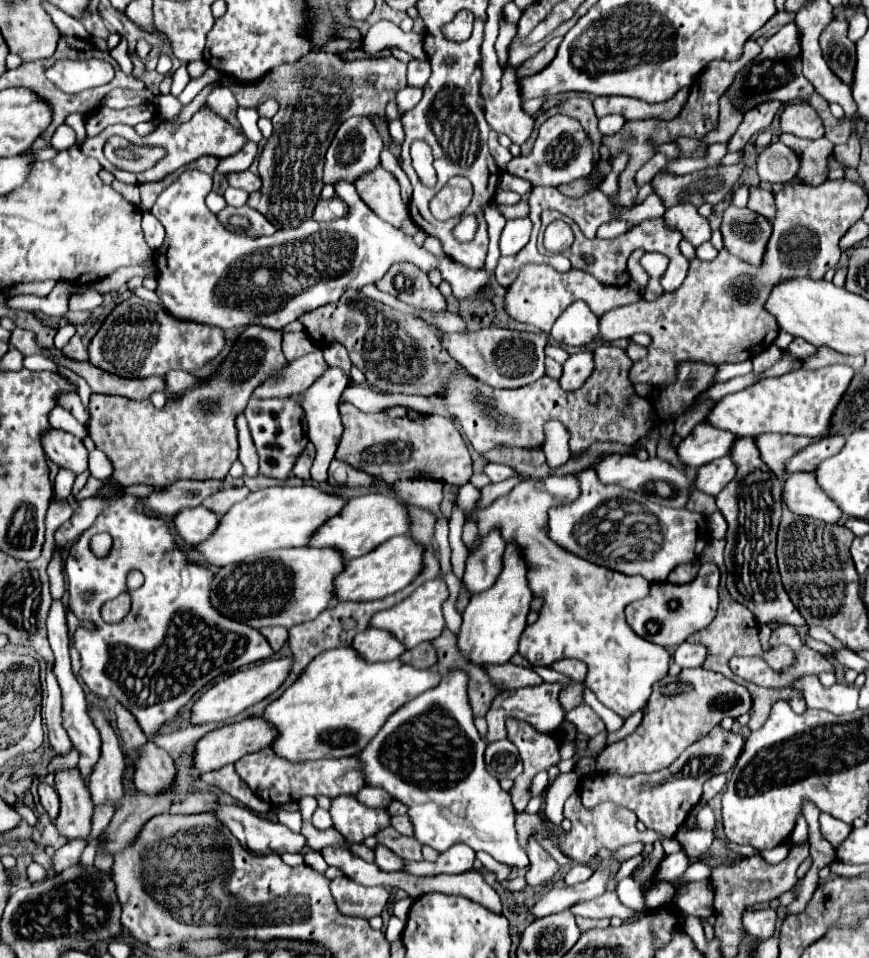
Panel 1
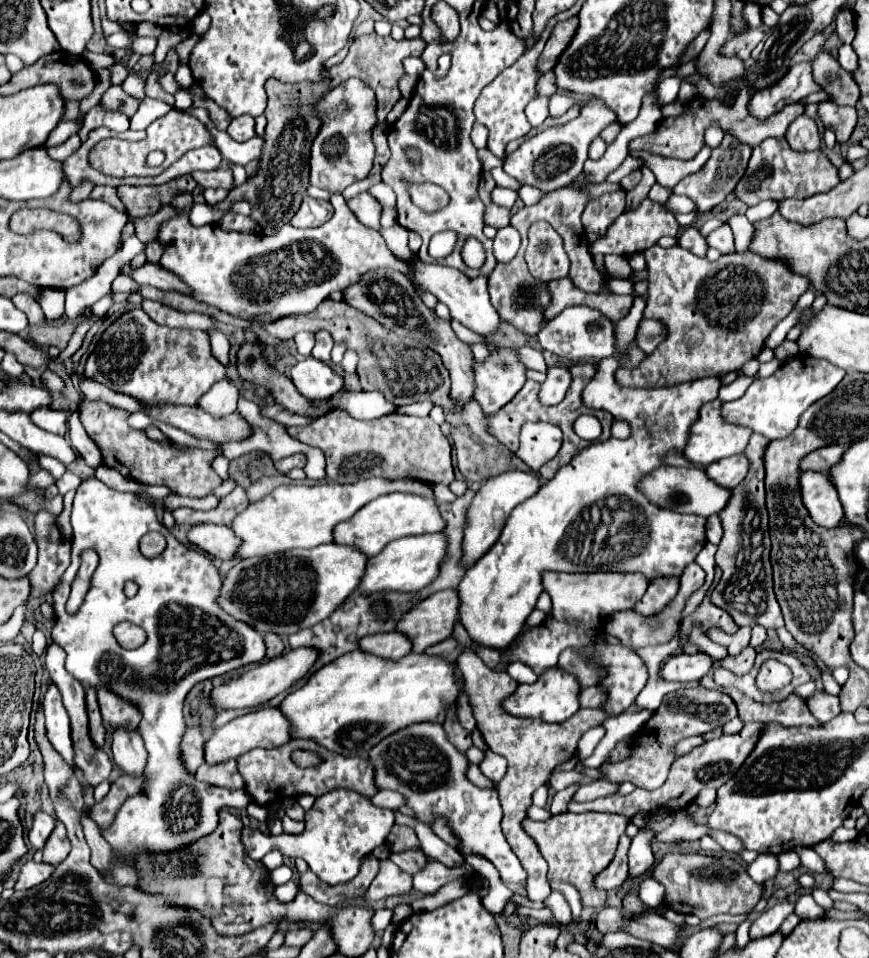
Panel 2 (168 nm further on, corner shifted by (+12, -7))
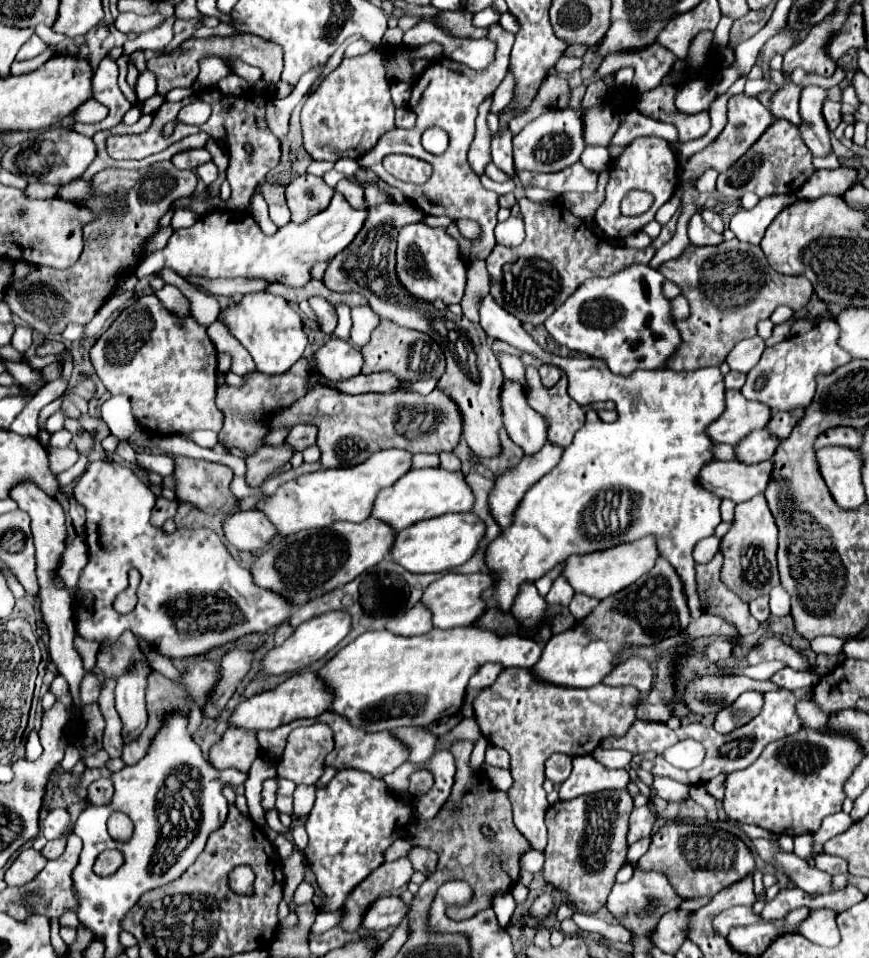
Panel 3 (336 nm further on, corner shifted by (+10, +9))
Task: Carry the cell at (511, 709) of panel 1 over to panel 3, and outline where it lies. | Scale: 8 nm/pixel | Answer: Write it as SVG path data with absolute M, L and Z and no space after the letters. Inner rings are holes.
M657 558L651 572L641 576L641 580L601 600L601 604L587 618L575 622L571 630L551 636L531 672L537 680L547 684L565 688L591 688L615 668L617 652L625 644L647 646L659 642L679 634L689 622L691 616L681 592L681 580L665 558Z

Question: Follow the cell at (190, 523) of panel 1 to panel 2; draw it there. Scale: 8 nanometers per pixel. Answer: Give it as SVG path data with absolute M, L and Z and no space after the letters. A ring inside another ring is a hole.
M217 524L193 526L193 530L189 532L189 540L201 550L221 560L233 560L237 558L235 552L239 552L239 538L231 532L229 526Z

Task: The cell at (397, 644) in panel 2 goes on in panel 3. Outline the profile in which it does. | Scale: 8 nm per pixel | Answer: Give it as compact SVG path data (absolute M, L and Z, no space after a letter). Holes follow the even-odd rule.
M415 604L405 614L389 620L385 628L393 634L399 634L399 636L417 636L417 634L429 632L433 626L431 626L427 608L423 604Z

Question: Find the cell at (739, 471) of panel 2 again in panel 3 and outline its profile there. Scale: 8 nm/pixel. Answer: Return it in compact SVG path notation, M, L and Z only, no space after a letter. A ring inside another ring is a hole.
M753 430L735 446L735 460L743 464L757 464L769 460L777 448L779 440L773 440L765 430Z

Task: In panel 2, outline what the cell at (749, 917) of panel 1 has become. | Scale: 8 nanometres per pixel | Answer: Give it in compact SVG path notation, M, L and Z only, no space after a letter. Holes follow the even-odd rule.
M779 902L775 904L773 908L761 912L753 926L751 926L751 938L763 938L763 936L769 936L769 934L775 934L779 930L779 924L783 924L783 920L795 910L795 904L791 902Z

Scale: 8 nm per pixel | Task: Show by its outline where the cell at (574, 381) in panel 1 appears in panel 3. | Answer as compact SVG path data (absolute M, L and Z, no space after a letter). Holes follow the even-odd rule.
M541 364L539 374L541 374L541 382L545 388L553 388L557 384L557 380L561 378L561 370L553 364Z

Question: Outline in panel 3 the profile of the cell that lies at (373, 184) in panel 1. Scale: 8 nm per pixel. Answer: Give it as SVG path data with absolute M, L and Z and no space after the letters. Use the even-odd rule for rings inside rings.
M341 180L341 182L337 184L335 190L341 192L353 208L361 208L361 210L367 208L367 200L365 200L365 192L363 192L363 188L357 186L357 184L353 184L351 180Z

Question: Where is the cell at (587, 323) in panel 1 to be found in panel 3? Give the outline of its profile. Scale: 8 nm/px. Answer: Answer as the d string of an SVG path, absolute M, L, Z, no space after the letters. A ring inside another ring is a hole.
M633 264L609 278L593 278L581 284L581 288L577 288L577 292L571 294L545 320L545 328L561 346L567 346L569 350L583 352L593 358L603 358L607 360L609 368L617 374L629 376L637 368L663 370L665 360L669 358L669 354L673 354L673 348L677 348L679 342L679 332L673 320L669 318L669 300L661 294L663 280L665 278L659 270L653 270L643 264Z

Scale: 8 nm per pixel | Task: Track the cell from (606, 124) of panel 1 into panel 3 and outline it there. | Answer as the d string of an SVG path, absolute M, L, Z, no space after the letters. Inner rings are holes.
M587 146L585 152L581 154L581 164L585 164L585 168L595 170L595 172L607 170L609 168L607 148L603 148L603 146Z

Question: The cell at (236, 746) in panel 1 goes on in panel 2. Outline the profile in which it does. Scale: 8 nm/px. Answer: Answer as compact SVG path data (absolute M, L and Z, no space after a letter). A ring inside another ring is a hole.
M261 708L217 728L213 736L205 742L205 762L207 764L227 762L231 758L239 758L241 754L253 748L275 748L287 744L289 740L291 740L291 724L289 720L285 720L283 712L279 712L279 708Z

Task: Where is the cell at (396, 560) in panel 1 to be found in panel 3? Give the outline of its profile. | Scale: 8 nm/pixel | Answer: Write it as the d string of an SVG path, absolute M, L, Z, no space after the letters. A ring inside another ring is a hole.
M469 512L445 514L445 516L421 520L413 526L401 530L395 536L395 542L391 548L391 560L415 574L445 572L445 570L465 564L471 558L471 554L475 552L483 534L485 534L485 524L475 514L469 514Z

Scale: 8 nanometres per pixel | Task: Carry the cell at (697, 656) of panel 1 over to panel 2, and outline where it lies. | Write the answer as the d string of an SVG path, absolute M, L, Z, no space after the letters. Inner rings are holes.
M697 652L697 654L673 654L665 660L659 674L667 682L689 682L701 680L713 666L713 658Z

